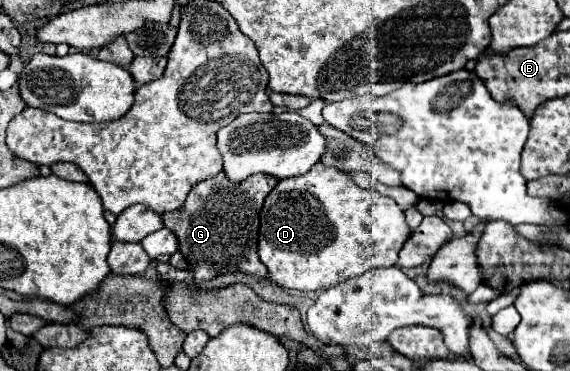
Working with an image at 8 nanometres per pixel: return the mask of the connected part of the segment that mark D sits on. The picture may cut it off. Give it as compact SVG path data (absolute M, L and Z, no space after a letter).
M316 163L308 173L300 177L280 179L274 191L266 197L260 211L258 257L268 267L268 279L272 283L284 289L318 291L364 275L370 269L396 265L398 253L404 247L408 235L410 227L404 219L404 211L392 197L384 197L378 191L362 189L352 183L346 173Z

